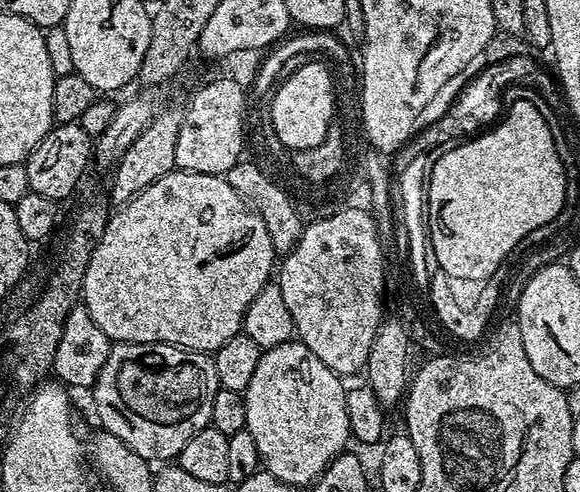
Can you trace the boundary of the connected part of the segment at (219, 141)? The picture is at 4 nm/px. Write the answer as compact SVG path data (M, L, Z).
M232 77L208 81L192 97L184 109L182 131L178 131L178 147L174 147L176 169L186 173L205 173L219 177L242 160L246 143L244 111L246 89Z

